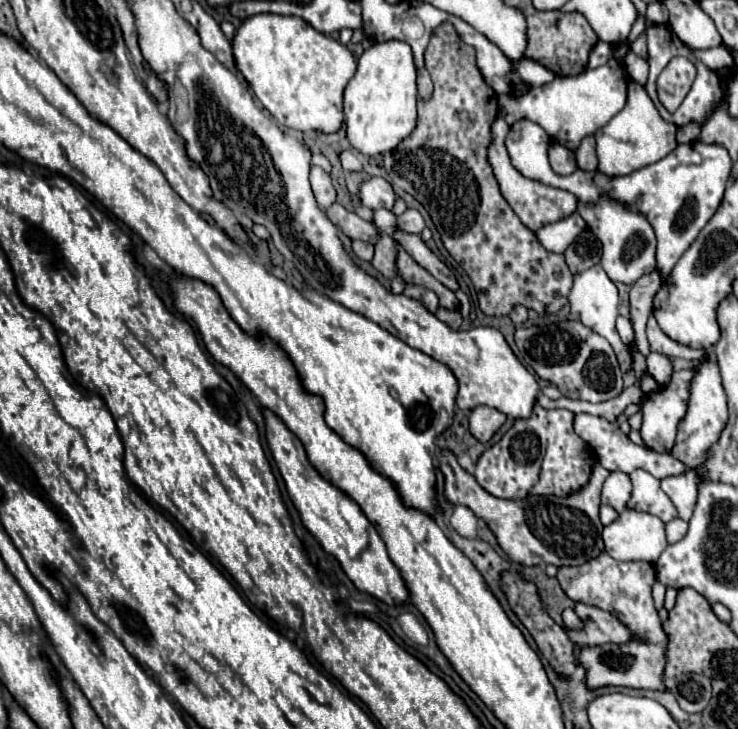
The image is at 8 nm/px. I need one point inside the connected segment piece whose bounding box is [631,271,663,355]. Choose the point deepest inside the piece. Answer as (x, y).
(643, 292)

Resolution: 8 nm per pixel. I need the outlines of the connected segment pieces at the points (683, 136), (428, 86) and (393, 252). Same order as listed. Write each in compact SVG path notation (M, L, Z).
M695 123L679 127L679 131L677 131L677 141L679 141L679 143L691 143L691 141L695 141L695 137L699 135L699 129L701 129L701 125L695 125Z
M419 69L417 71L417 89L419 89L419 97L421 99L427 99L433 91L433 83L431 83L431 77L425 69Z
M379 233L379 241L375 245L375 257L371 263L387 279L395 277L395 273L397 273L397 245L389 235Z

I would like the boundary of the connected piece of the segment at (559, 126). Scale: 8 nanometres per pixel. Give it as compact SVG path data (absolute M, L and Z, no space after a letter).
M611 57L603 67L585 69L583 73L571 77L555 77L551 83L535 87L523 97L499 95L499 105L509 125L519 119L535 121L549 133L549 137L575 151L583 137L601 129L613 115L617 115L625 107L627 83L629 75L623 63Z

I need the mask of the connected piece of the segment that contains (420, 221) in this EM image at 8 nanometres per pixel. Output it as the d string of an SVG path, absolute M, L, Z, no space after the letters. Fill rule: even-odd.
M407 209L397 217L399 228L407 233L420 234L425 228L425 221L415 209Z

